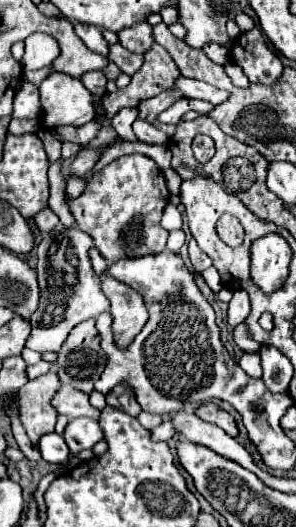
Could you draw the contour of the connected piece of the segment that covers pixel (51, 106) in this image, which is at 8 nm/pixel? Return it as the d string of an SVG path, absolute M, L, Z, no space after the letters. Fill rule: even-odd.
M51 72L45 82L39 84L39 92L41 124L45 130L57 126L83 126L95 118L93 96L77 78Z

